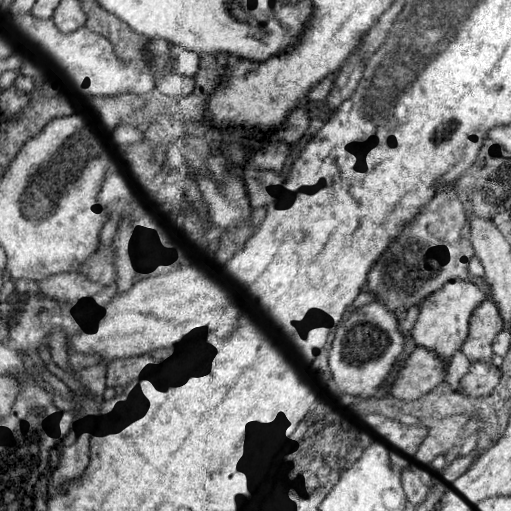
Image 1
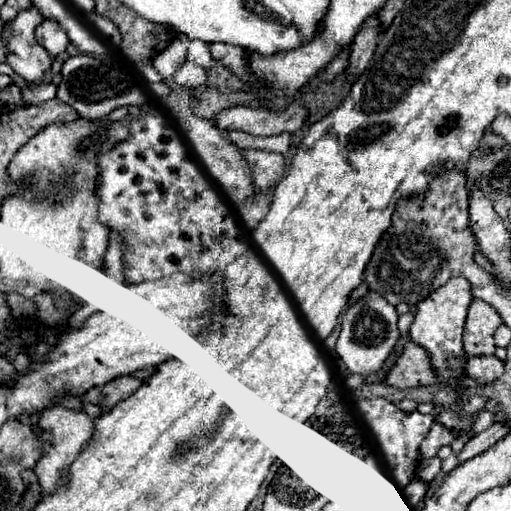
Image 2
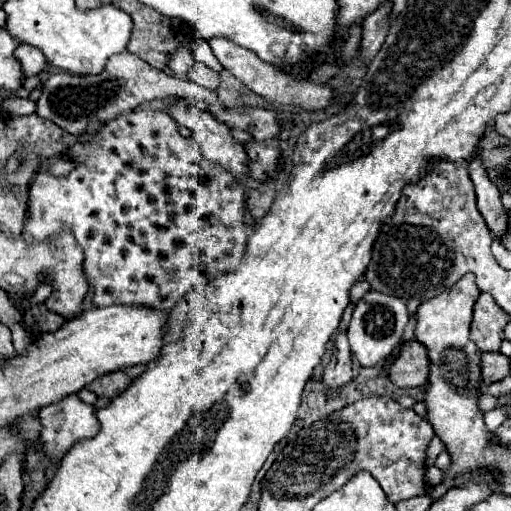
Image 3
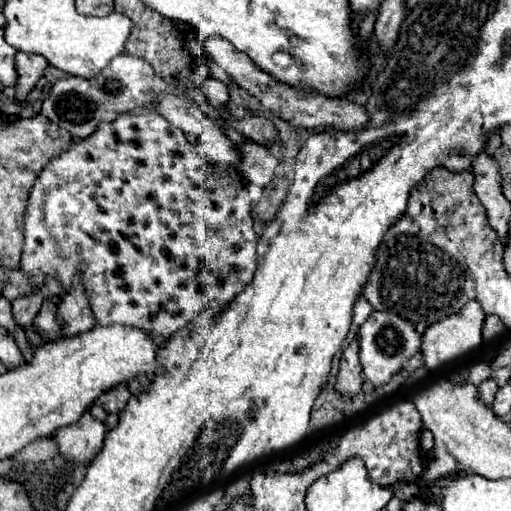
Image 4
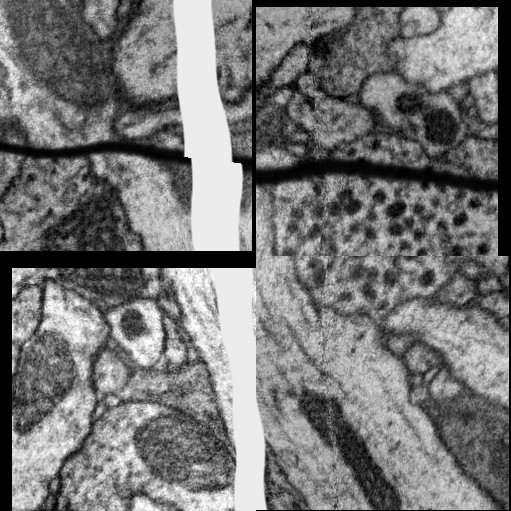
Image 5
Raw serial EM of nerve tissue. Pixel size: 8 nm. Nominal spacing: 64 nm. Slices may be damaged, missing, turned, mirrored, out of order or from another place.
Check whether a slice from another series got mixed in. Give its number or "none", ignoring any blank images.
none

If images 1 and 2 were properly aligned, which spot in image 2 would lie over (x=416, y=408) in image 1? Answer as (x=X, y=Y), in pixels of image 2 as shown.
(x=421, y=396)

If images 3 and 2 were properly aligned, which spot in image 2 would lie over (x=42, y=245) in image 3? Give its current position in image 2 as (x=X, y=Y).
(x=62, y=227)

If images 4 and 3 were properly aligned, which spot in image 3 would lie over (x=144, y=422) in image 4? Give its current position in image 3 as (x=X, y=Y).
(x=132, y=402)

